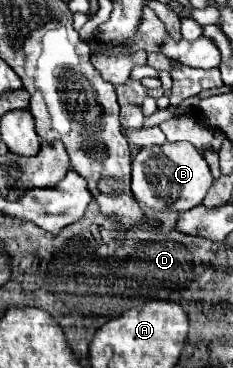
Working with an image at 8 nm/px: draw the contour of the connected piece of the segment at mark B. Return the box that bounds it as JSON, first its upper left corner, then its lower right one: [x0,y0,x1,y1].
[132,142,214,210]

